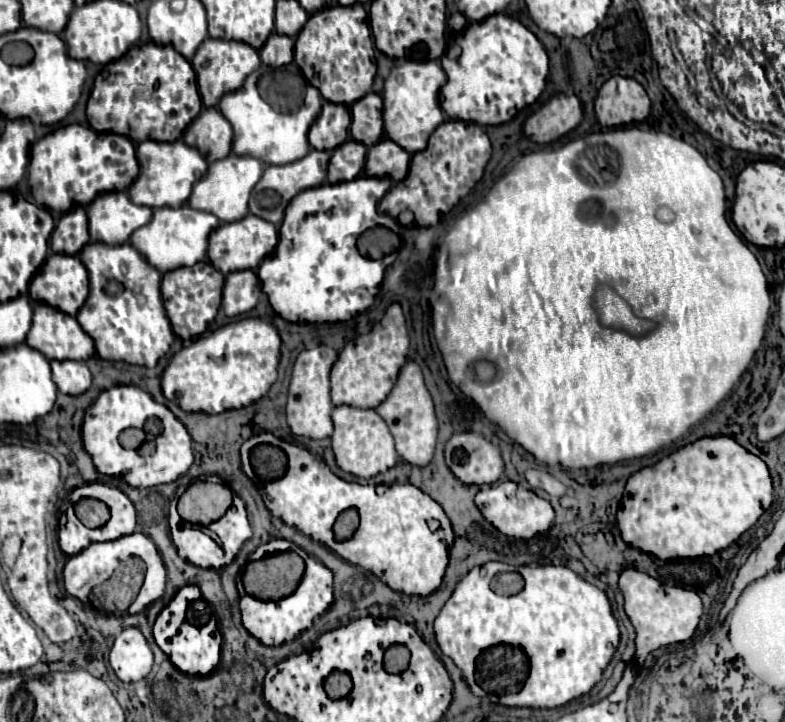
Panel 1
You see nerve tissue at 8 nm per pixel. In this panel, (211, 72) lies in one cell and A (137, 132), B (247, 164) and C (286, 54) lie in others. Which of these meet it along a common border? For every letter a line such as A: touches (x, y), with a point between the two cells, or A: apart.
A: touches (197, 84)
B: apart
C: touches (259, 56)

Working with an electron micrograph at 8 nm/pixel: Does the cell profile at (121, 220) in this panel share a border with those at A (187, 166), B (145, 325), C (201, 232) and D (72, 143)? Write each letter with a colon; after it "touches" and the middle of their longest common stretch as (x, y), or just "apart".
A: touches (137, 204)
B: touches (109, 244)
C: touches (141, 226)
D: touches (106, 192)

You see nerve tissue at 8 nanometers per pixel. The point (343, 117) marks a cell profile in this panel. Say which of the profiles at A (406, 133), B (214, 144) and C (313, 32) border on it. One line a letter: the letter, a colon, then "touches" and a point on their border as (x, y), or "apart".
A: apart
B: apart
C: touches (336, 102)

